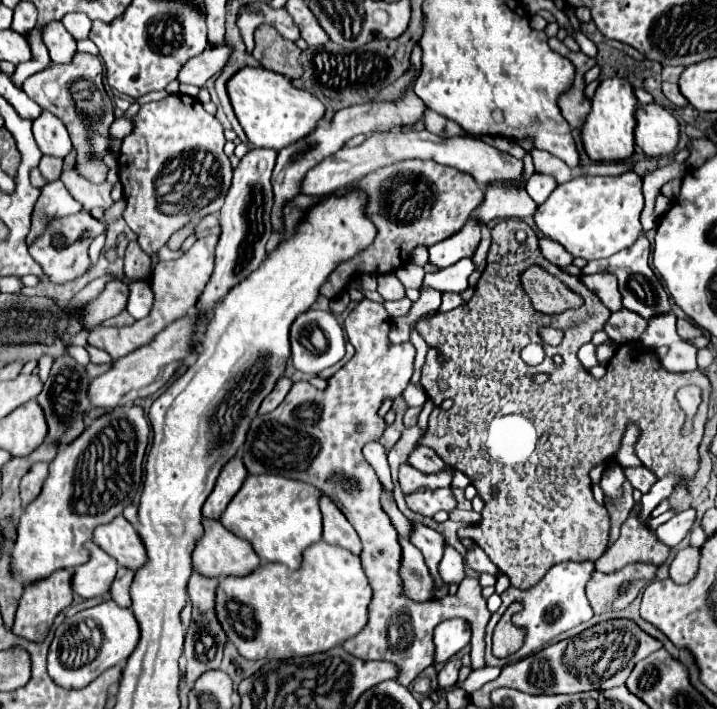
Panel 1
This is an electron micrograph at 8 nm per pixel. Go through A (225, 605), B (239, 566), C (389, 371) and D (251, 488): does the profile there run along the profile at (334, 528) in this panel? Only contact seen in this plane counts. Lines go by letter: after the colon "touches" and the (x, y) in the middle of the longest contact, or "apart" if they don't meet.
A: touches (340, 546)
B: apart
C: touches (347, 520)
D: touches (322, 516)

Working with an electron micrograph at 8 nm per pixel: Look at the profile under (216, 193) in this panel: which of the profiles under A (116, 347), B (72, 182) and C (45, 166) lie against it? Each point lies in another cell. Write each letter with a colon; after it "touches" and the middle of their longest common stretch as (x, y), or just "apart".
A: touches (152, 272)
B: touches (118, 174)
C: apart

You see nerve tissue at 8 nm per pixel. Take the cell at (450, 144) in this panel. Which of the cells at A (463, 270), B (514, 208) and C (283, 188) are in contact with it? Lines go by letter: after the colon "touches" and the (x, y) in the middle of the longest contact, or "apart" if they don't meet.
A: apart
B: touches (504, 186)
C: touches (317, 164)

